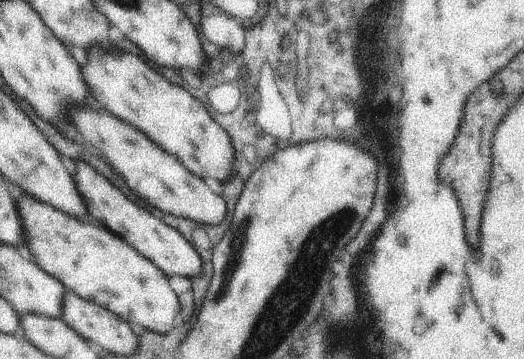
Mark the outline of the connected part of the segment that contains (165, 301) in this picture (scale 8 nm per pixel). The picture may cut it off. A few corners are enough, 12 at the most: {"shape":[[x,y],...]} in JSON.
{"shape":[[18,199],[24,253],[78,297],[164,334],[180,298],[100,223]]}

